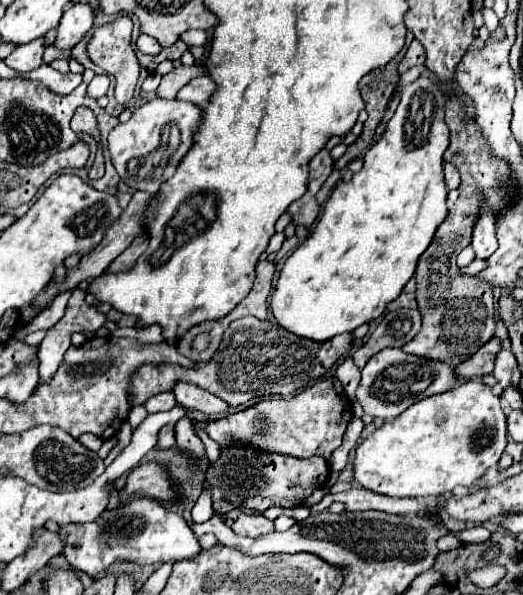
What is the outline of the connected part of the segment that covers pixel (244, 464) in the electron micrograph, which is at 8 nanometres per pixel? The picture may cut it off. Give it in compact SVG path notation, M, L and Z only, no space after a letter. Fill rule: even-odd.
M239 447L221 451L217 465L207 467L205 477L213 485L213 509L217 513L229 513L235 507L259 511L279 505L279 507L297 507L301 505L315 489L321 489L327 483L327 461L323 457L295 459L289 455L257 453L257 449Z

